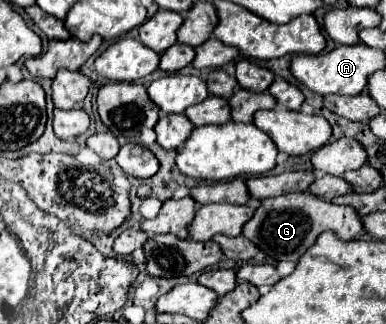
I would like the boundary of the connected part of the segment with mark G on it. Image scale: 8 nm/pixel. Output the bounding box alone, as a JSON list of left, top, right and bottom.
[241,191,363,261]

